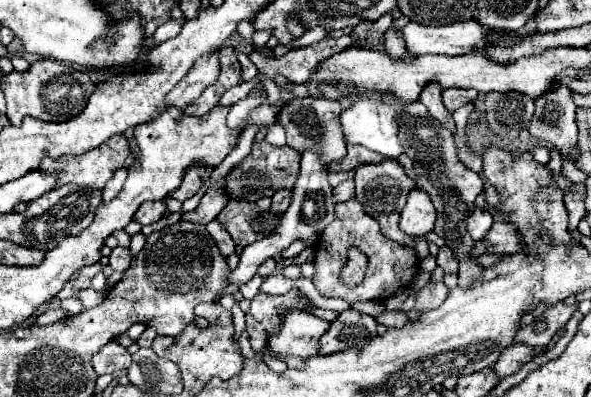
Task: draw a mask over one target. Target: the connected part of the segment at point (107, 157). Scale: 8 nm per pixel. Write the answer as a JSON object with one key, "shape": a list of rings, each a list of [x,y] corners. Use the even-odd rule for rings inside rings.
{"shape":[[[113,135],[107,143],[103,143],[101,147],[95,147],[83,155],[69,155],[69,157],[59,157],[59,159],[51,159],[51,157],[43,157],[39,171],[43,171],[45,175],[53,175],[57,179],[55,187],[67,185],[67,183],[75,183],[75,185],[83,185],[83,187],[91,187],[91,189],[103,189],[105,183],[113,177],[113,173],[121,167],[125,167],[125,159],[129,157],[129,143],[123,135]]]}

